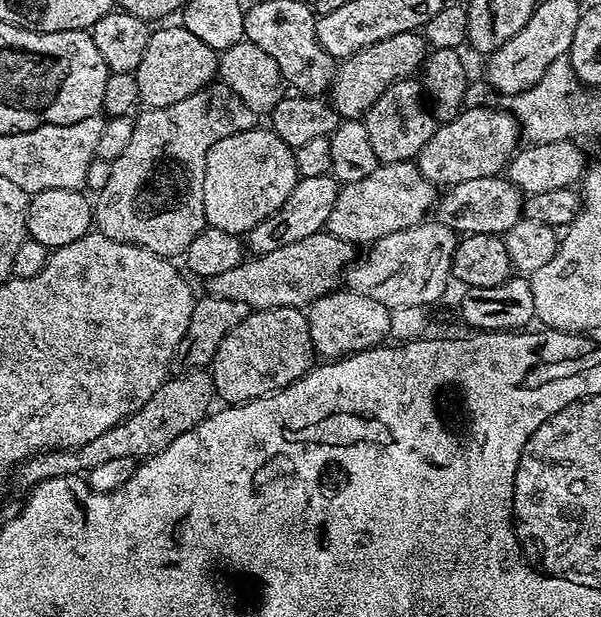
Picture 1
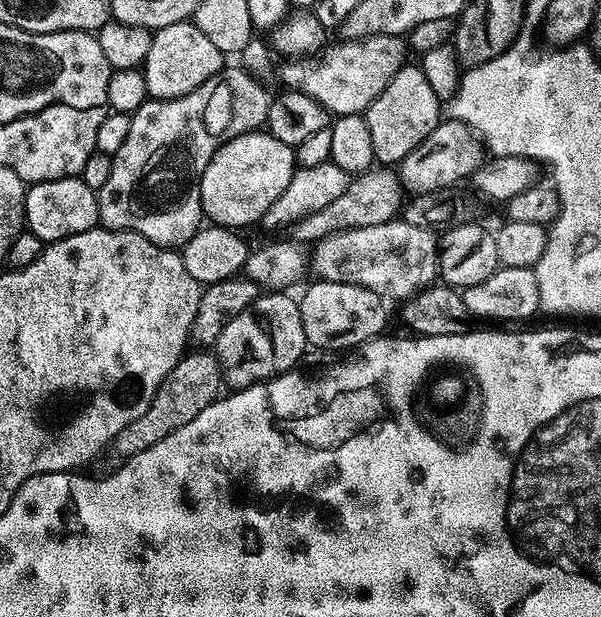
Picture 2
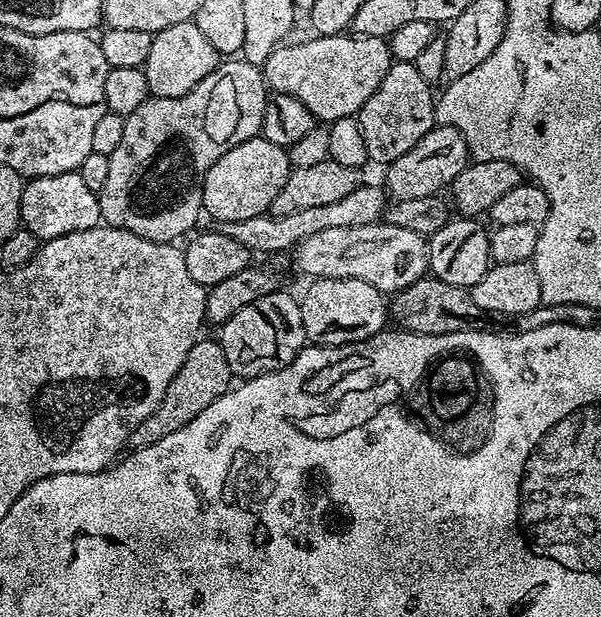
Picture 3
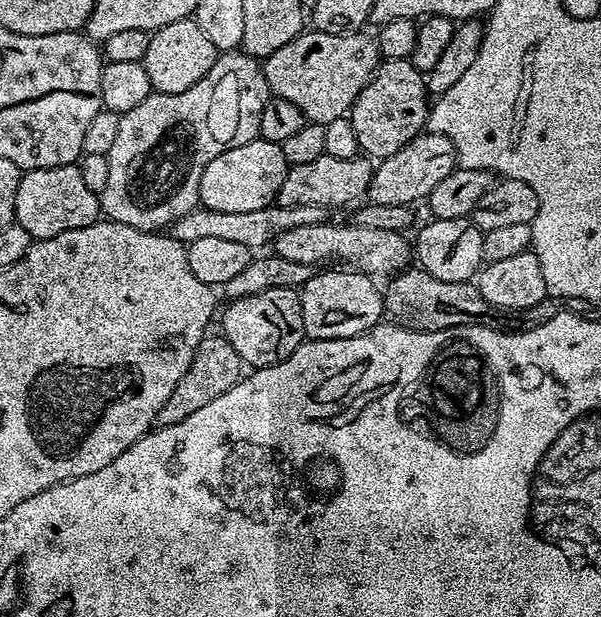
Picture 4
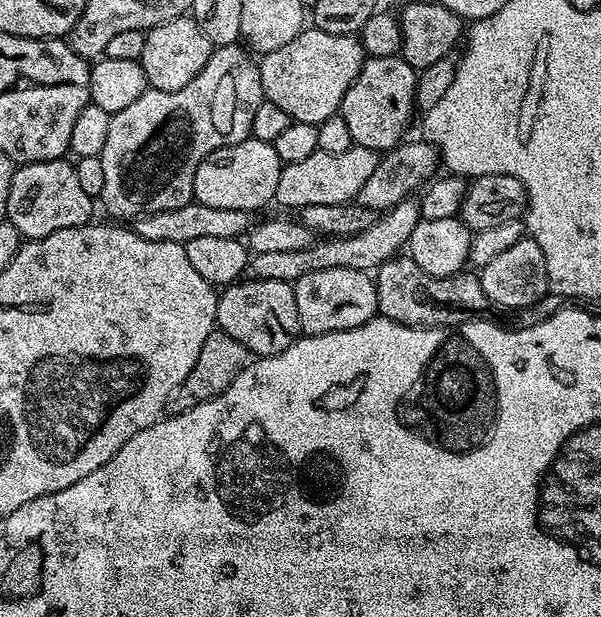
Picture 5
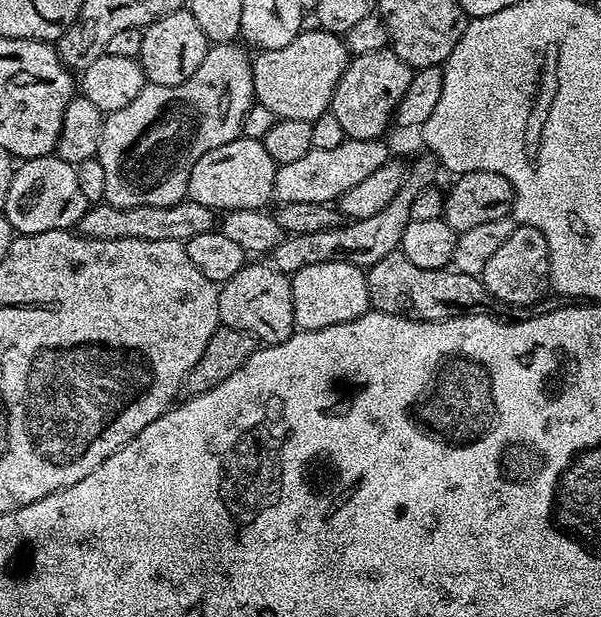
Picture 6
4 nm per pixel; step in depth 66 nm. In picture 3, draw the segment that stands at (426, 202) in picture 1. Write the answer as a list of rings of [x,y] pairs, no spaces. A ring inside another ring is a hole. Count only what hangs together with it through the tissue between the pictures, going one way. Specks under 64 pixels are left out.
[[[360,182],[354,190],[350,190],[350,194],[346,194],[346,198],[338,202],[330,202],[326,206],[310,206],[307,210],[294,210],[294,214],[285,216],[265,214],[254,218],[242,218],[242,222],[219,222],[218,230],[229,238],[242,242],[242,246],[246,246],[249,253],[282,252],[288,247],[291,249],[300,244],[302,238],[308,238],[310,234],[318,234],[321,230],[377,223],[386,211],[386,199],[384,200],[386,192],[381,185],[380,188],[376,184]]]

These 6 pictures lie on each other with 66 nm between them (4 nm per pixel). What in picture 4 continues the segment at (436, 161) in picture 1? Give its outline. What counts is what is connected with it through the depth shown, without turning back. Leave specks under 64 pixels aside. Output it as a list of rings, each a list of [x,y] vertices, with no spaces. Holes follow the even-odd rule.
[[[427,130],[415,136],[398,154],[379,161],[372,169],[367,199],[378,206],[406,206],[410,202],[427,200],[430,190],[454,171],[454,153],[450,138]]]

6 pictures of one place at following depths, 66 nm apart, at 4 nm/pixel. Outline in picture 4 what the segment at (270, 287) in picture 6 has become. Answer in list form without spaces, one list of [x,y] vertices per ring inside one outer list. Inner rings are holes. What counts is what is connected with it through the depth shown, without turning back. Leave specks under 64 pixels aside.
[[[295,288],[262,290],[262,294],[250,294],[233,300],[227,307],[222,334],[238,352],[241,365],[249,369],[265,368],[284,360],[306,339],[300,293]]]

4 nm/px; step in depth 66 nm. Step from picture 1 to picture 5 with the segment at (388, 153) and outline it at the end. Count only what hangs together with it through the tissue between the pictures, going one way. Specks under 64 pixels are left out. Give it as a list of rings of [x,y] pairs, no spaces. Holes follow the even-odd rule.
[[[399,54],[386,58],[370,56],[365,59],[358,78],[354,78],[350,90],[346,90],[346,98],[342,98],[342,106],[338,113],[350,130],[353,144],[366,146],[383,154],[405,139],[404,131],[407,130],[412,115],[417,115],[418,112],[417,75],[417,69],[410,67]]]

